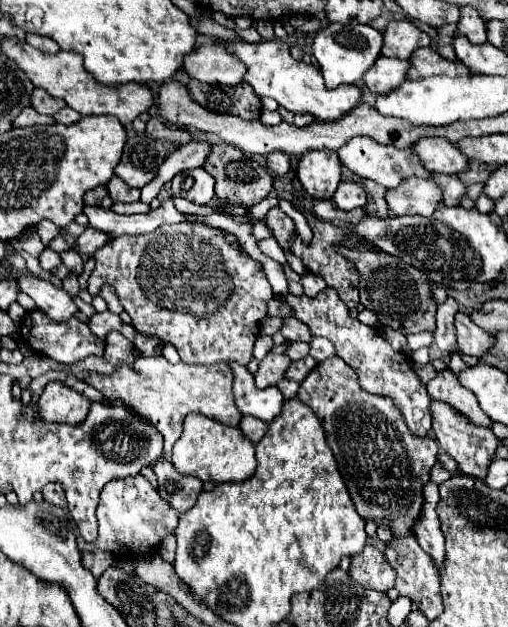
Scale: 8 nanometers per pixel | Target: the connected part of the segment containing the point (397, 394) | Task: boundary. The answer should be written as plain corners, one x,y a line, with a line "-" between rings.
333,288
319,292
315,298
293,294
287,294
283,298
287,304
291,304
295,316
311,328
313,336
325,336
335,344
337,356
343,358
359,374
359,384
367,392
383,394
395,400
395,404
403,410
403,418
409,430
415,436
427,436
431,432
431,396
427,392
427,386
413,372
407,356
395,352
391,344
375,328
365,326
361,322
355,324
355,318
349,316
349,308
341,302
341,298
337,298
337,292

